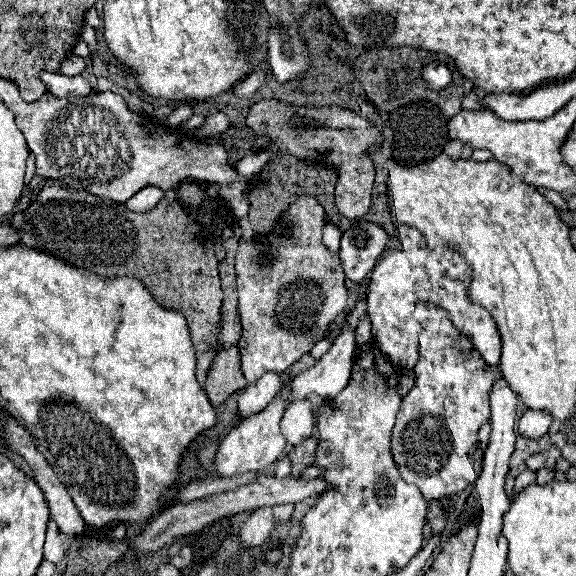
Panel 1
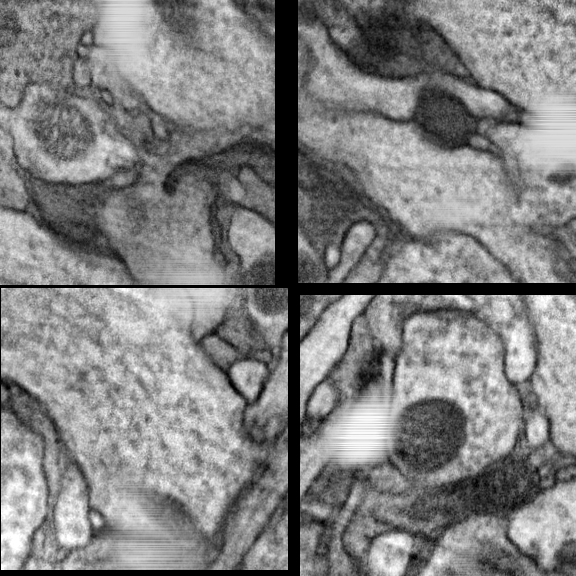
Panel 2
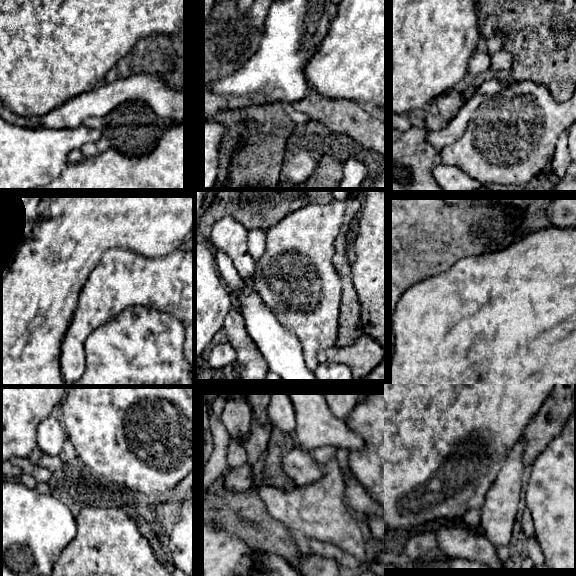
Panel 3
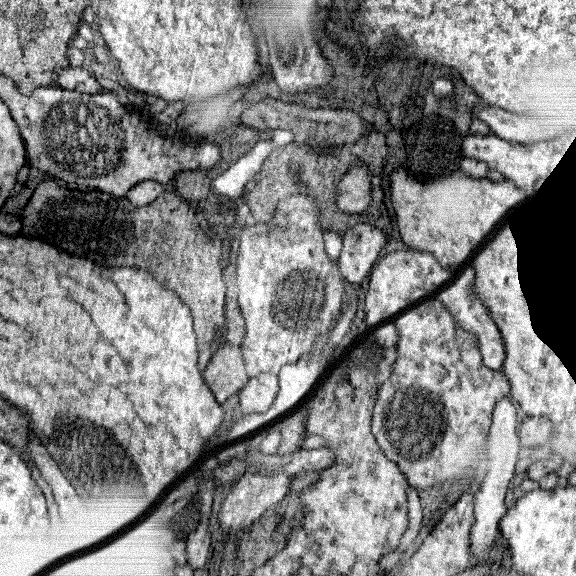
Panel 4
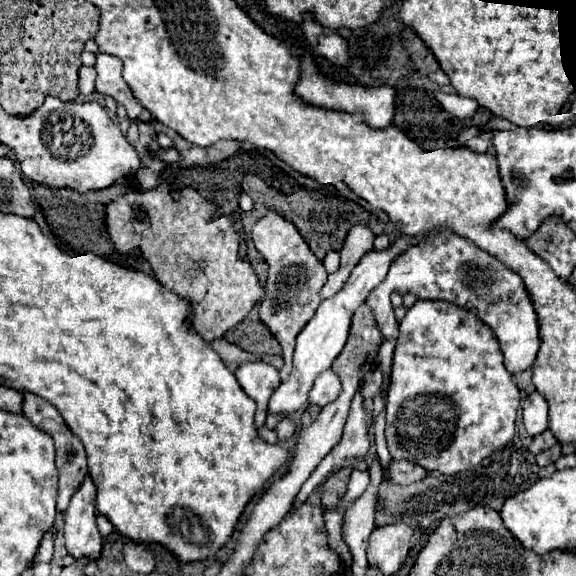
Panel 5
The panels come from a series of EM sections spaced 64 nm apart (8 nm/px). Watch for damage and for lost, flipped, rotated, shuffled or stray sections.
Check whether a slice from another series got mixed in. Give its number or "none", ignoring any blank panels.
none

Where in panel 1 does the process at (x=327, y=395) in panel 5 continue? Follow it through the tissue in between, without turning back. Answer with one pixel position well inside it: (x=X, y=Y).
(x=297, y=426)

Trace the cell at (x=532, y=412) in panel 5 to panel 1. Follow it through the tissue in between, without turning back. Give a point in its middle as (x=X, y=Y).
(x=535, y=424)

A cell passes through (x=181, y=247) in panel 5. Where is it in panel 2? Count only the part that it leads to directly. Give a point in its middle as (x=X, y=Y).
(x=172, y=243)

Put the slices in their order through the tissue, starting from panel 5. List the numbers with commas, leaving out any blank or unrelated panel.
5, 2, 3, 4, 1

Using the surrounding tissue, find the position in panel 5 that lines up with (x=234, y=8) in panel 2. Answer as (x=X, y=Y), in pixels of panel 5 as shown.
(x=238, y=15)

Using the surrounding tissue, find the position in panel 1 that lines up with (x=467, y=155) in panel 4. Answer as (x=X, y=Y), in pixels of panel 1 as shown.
(x=455, y=134)

